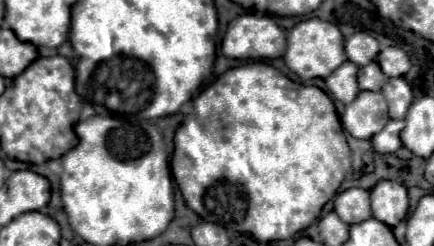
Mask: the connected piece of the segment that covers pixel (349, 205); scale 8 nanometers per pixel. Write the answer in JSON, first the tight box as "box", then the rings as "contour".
{"box":[334,188,372,224],"contour":[[[350,188],[336,196],[334,212],[346,224],[356,224],[372,218],[370,212],[370,192],[364,188]]]}

